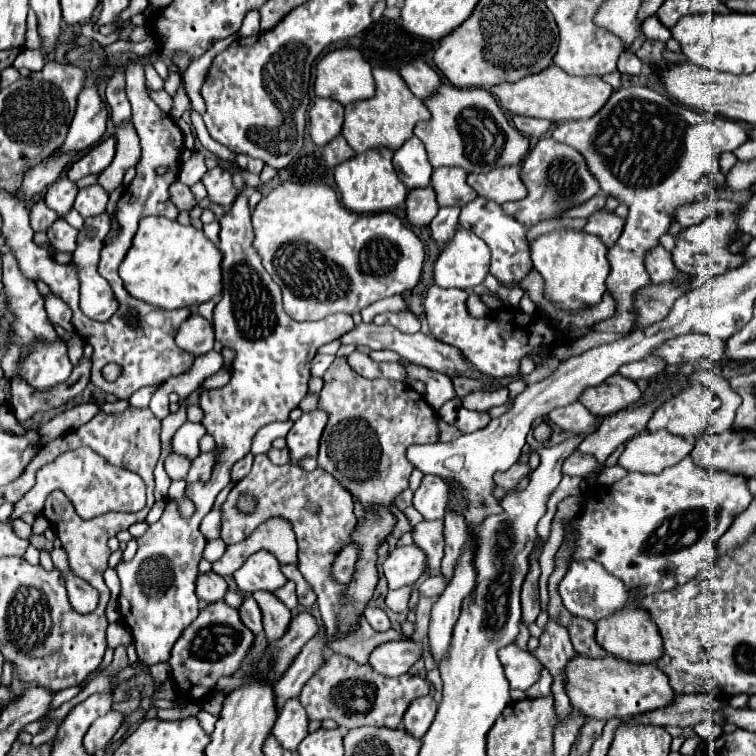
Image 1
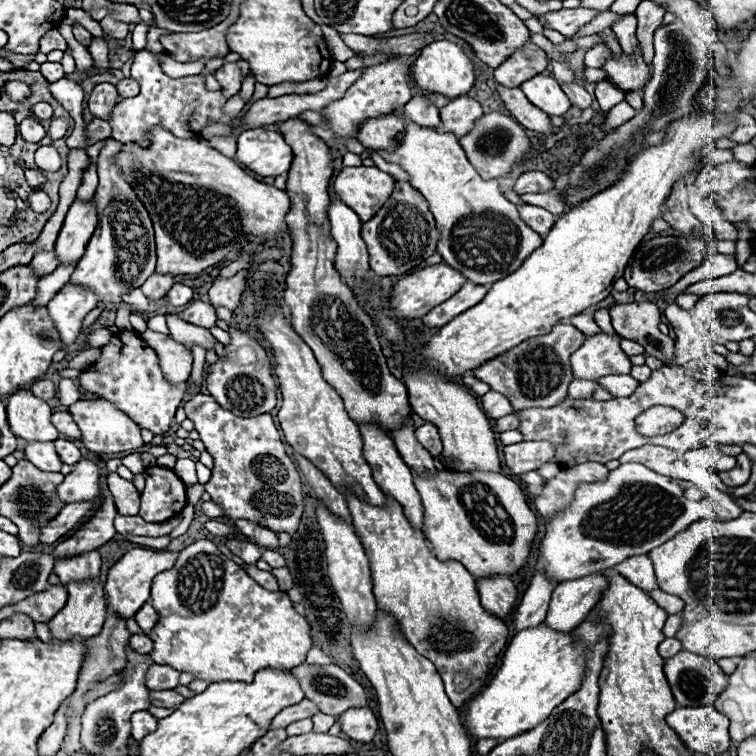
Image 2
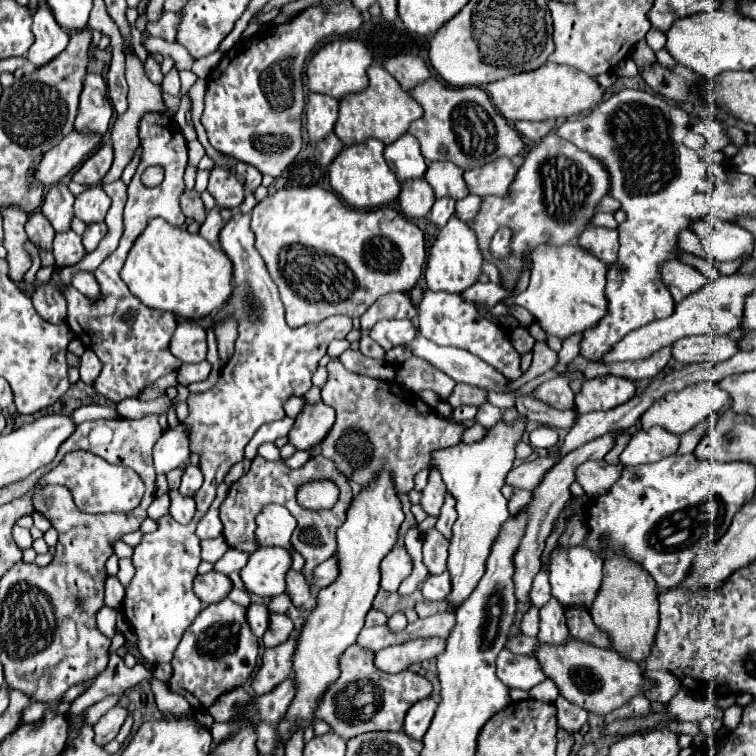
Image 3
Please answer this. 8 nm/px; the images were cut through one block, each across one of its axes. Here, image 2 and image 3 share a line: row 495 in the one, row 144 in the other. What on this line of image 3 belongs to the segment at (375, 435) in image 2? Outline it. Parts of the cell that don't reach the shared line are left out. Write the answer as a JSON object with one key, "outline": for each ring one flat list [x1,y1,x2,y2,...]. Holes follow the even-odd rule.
{"outline":[[404,134,394,144,388,144,384,148,384,158,400,182,422,178,426,172,426,160,420,154,418,140,412,134]]}

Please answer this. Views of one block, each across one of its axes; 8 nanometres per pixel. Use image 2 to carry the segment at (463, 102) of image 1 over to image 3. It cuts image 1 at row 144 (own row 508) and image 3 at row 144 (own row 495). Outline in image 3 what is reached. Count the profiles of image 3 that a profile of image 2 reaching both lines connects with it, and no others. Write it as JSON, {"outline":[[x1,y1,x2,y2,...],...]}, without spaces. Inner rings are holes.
{"outline":[[428,78,410,90,410,96,424,108,424,116,414,120,408,128,420,142,422,156,428,162,448,160,462,170,478,168,496,158,512,158,522,152,524,142,518,132,492,106,488,94,478,86,452,88,436,78]]}

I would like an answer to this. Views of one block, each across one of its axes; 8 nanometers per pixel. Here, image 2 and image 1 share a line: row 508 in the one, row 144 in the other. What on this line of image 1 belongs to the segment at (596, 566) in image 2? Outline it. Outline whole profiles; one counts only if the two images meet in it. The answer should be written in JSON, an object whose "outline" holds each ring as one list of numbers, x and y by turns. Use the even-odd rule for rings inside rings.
{"outline":[[630,86,616,90,610,96,610,100,592,118,558,124,556,130,552,132,552,138,578,150,584,156,592,176,598,180,602,192,606,192,608,196,616,196,620,202,624,202,630,208,630,214,626,218,618,242,608,250,610,274,606,278,606,288,616,298,618,310,610,320,594,324,598,332,616,332,616,334,630,332,634,324,634,292,650,284,648,272,644,268,646,250,658,246,658,238,668,232,668,226,674,220,672,218,674,208,692,202,702,194,714,192,714,188,724,182,724,174,720,172,720,164,718,164,720,154,734,152,740,144,748,140,748,134,744,126,734,120,688,110,680,104,674,104,664,94,646,86]]}

